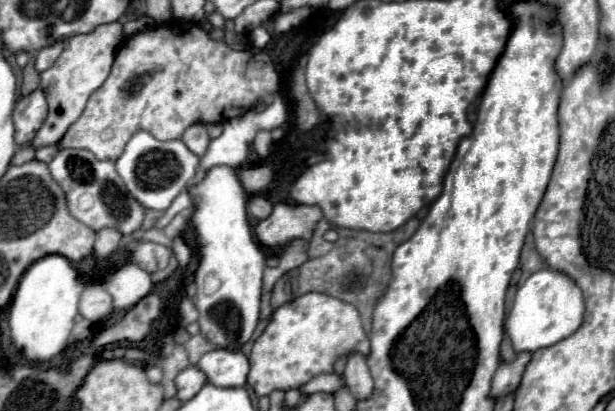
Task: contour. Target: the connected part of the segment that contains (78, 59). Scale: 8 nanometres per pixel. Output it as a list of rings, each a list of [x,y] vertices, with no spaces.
[[[115,21],[115,23],[99,25],[93,33],[75,35],[65,41],[65,47],[59,59],[53,63],[53,67],[41,73],[41,89],[45,91],[45,97],[49,103],[49,117],[45,119],[43,127],[31,141],[33,149],[41,149],[57,143],[65,135],[65,131],[79,119],[91,93],[97,91],[107,79],[115,53],[121,43],[121,37],[123,37],[123,25]]]

